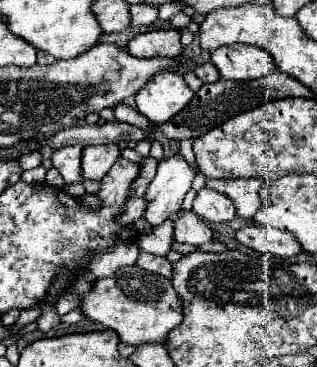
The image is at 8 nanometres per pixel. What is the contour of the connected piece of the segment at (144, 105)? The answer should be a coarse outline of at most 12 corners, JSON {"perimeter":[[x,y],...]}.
{"perimeter":[[160,72],[136,94],[150,122],[182,112],[194,92],[180,74]]}

